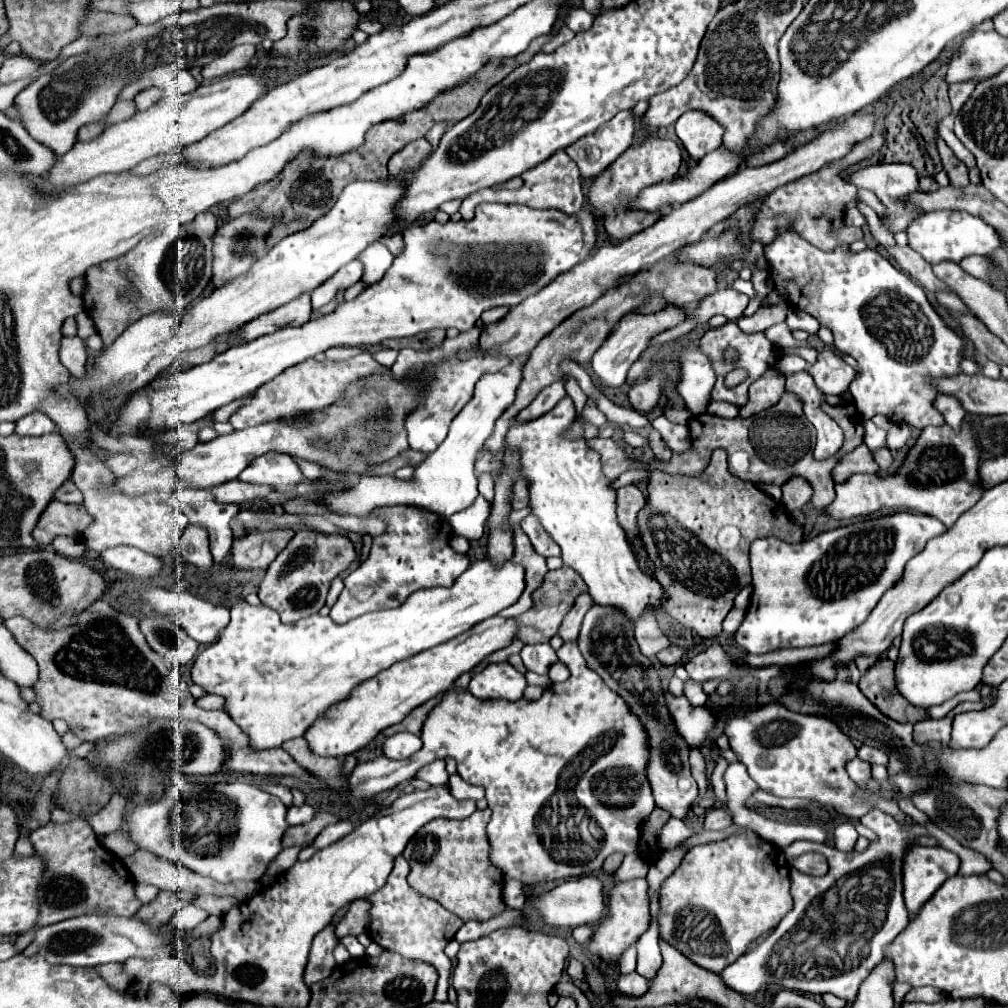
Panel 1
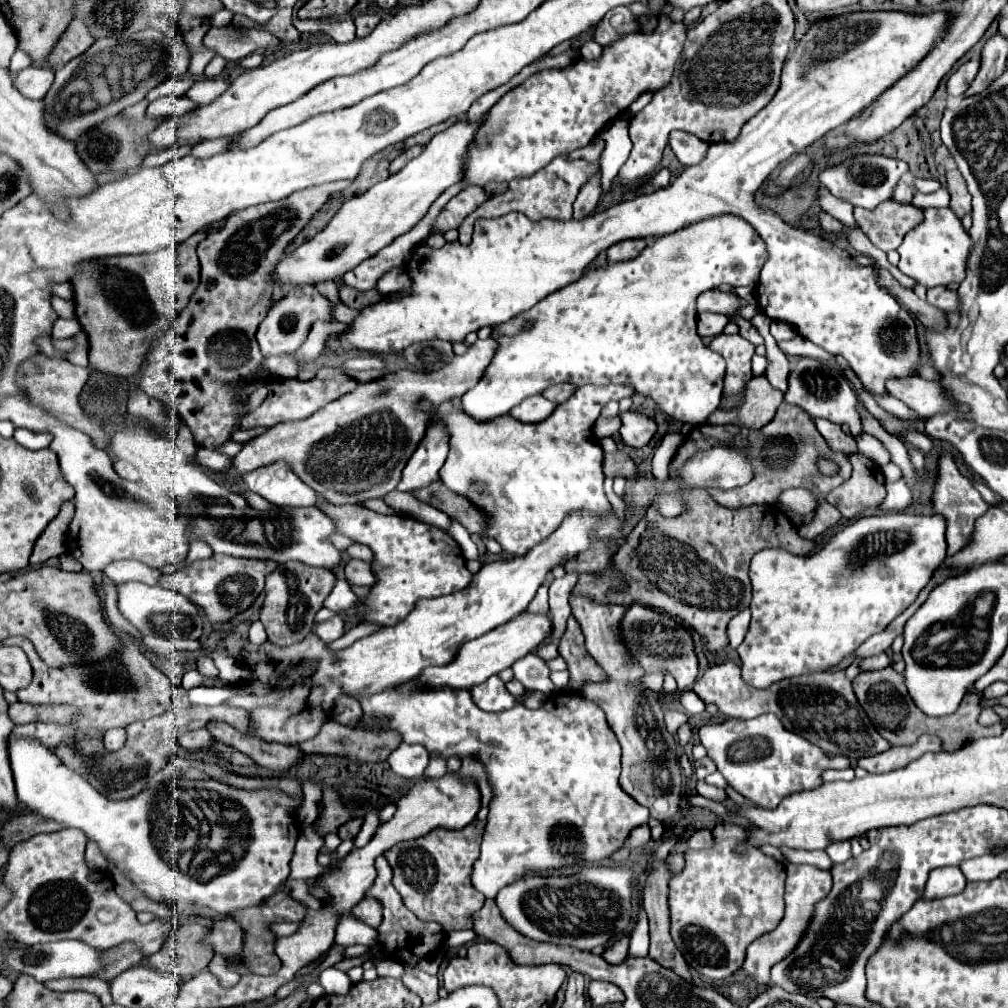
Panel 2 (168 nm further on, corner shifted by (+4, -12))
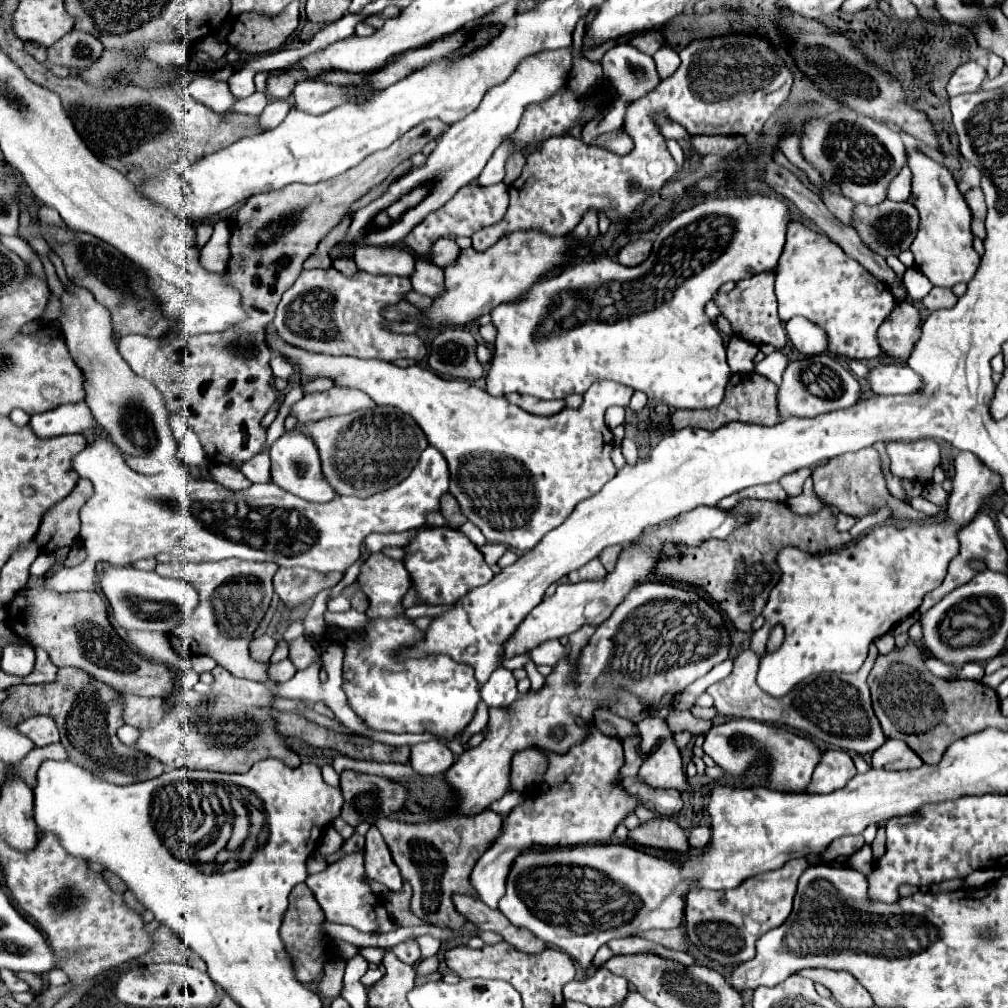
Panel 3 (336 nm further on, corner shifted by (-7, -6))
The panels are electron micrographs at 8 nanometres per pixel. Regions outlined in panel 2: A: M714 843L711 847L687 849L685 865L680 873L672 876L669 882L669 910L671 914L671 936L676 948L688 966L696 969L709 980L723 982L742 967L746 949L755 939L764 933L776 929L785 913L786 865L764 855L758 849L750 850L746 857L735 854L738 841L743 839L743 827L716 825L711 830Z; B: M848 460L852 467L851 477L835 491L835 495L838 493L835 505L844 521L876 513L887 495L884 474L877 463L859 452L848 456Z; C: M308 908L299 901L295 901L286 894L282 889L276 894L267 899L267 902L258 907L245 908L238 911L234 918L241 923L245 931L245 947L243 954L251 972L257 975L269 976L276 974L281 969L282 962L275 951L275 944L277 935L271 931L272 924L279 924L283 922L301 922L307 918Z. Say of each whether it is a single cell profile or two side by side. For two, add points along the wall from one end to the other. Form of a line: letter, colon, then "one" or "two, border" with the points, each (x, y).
A: one
B: one
C: one

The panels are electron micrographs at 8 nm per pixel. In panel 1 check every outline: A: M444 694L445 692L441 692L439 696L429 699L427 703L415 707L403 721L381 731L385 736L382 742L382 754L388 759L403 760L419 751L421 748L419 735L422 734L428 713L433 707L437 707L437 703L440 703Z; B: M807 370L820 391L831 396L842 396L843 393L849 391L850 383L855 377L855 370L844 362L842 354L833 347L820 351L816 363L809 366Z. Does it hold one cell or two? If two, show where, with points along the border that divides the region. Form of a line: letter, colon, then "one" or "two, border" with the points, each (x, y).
A: two, border (418, 736), (408, 731), (399, 731), (385, 737)
B: one

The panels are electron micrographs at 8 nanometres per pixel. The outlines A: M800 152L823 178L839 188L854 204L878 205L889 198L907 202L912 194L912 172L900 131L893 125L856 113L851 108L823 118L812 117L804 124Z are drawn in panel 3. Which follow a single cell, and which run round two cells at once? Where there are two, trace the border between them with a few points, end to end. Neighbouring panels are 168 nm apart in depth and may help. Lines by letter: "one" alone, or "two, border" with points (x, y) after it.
A: two, border (907, 166), (888, 184), (886, 192), (888, 197)

